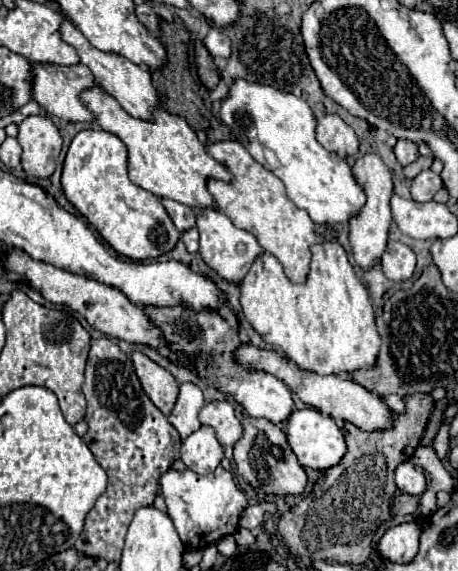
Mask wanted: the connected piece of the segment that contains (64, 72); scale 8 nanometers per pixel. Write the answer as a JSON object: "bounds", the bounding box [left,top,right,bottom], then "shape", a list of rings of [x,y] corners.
{"bounds":[32,63,98,121],"shape":[[[32,63],[32,73],[34,73],[34,81],[32,81],[32,99],[50,115],[56,115],[64,121],[94,121],[94,115],[82,105],[80,101],[80,91],[98,85],[94,81],[92,71],[78,63],[78,65],[54,65],[54,63]]]}

